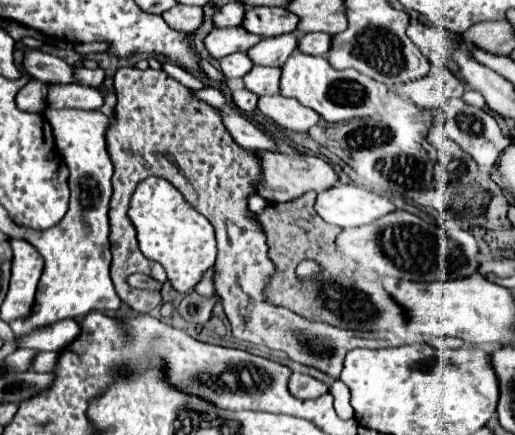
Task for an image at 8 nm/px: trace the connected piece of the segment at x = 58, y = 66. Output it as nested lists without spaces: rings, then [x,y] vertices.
[[[23,50],[21,68],[45,84],[73,84],[73,68],[47,52]]]

